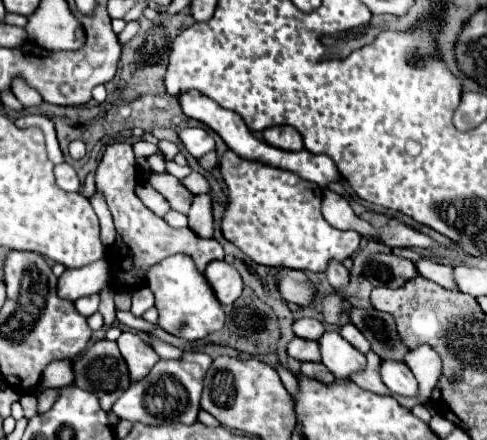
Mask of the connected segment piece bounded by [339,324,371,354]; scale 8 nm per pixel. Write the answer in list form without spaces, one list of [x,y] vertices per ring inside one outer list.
[[[345,324],[345,326],[339,330],[339,334],[341,334],[349,344],[353,344],[359,352],[367,354],[367,352],[371,350],[369,340],[367,340],[359,330],[357,330],[357,326],[355,326],[355,324]]]

